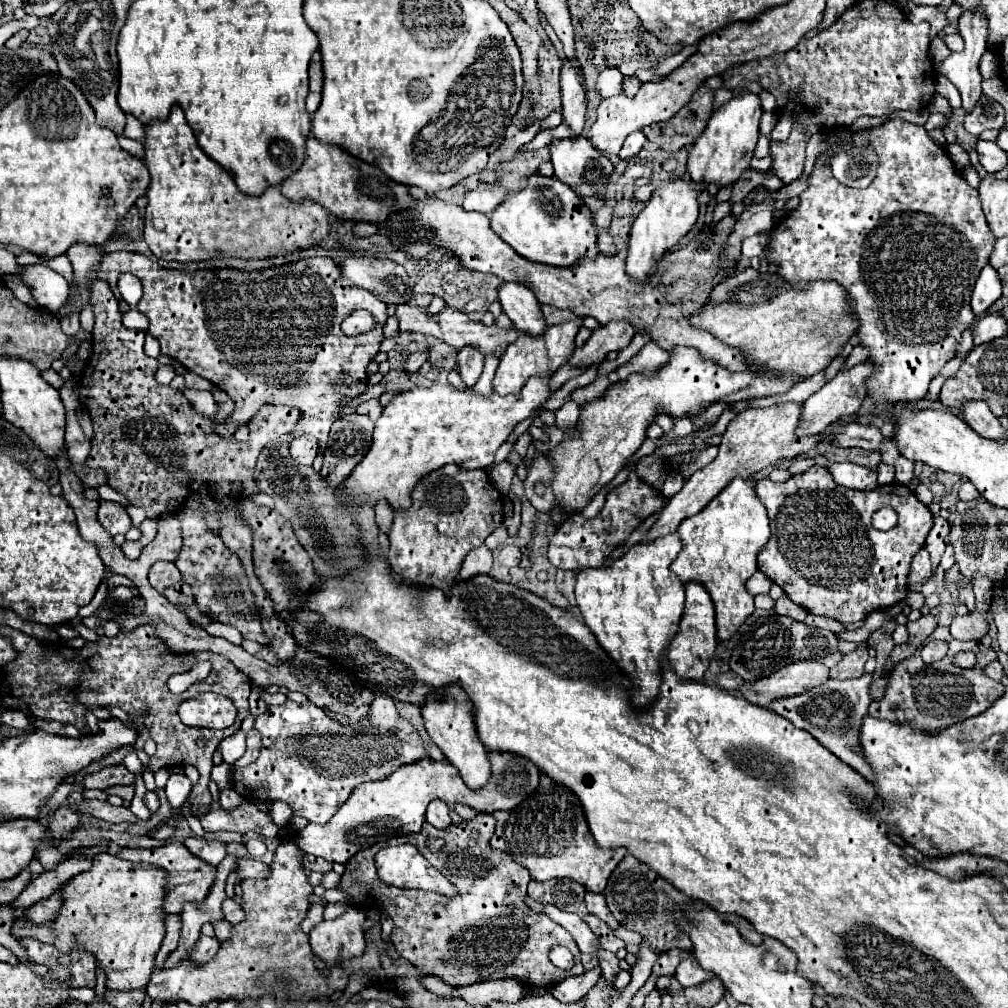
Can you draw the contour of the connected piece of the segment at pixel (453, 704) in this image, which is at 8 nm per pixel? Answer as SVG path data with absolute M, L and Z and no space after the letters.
M451 685L443 691L441 701L437 701L435 697L431 697L427 701L429 703L423 705L421 715L423 715L425 729L427 729L429 737L443 751L447 761L453 767L459 769L459 775L469 789L477 791L477 789L485 787L489 777L491 777L491 763L489 763L489 757L487 757L487 751L485 751L483 743L477 737L475 723L473 723L473 713L471 713L473 707L471 707L465 691L461 691L461 687L457 687L457 685Z

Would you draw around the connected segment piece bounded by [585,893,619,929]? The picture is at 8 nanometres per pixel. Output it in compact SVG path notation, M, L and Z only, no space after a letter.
M587 893L587 895L585 895L585 903L587 903L587 909L589 909L589 913L597 915L599 919L603 919L603 921L605 921L605 923L607 923L611 929L617 929L617 927L619 927L619 921L617 921L617 919L613 919L611 911L607 909L607 903L605 903L603 895Z

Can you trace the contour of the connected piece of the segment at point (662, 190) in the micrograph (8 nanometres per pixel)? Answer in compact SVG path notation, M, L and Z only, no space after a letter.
M677 177L659 185L651 199L645 203L643 211L637 215L631 237L629 237L629 253L627 253L627 273L635 279L645 279L655 271L655 263L669 251L685 233L689 233L699 215L699 193L703 191L703 183L693 183L691 179Z

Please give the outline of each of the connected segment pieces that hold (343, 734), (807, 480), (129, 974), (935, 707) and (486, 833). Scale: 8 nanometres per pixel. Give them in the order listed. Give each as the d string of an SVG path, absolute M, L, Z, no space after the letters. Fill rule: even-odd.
M375 697L365 727L367 731L357 733L311 701L301 705L287 701L279 707L267 707L265 713L257 715L253 727L261 735L261 753L251 765L233 771L233 789L253 801L285 801L293 815L323 825L357 785L385 779L399 767L429 757L421 735L399 715L389 697Z
M813 465L805 473L793 475L783 483L771 479L757 481L755 493L765 505L771 521L771 539L759 553L759 571L777 583L795 603L815 615L833 617L841 623L855 623L865 619L871 611L887 609L905 599L907 575L915 553L925 545L925 537L933 527L933 515L911 489L901 483L877 487L873 491L857 491L837 485L825 467ZM883 505L899 513L899 521L889 531L877 531L871 525L871 515Z
M97 853L95 863L91 869L75 875L65 883L63 893L63 909L51 927L33 927L23 921L23 911L17 911L13 923L13 937L35 937L43 943L55 945L59 951L71 951L73 945L81 945L83 949L91 951L97 957L97 963L107 975L107 987L129 991L129 989L145 989L151 979L153 959L161 947L165 935L165 917L163 901L165 901L165 885L167 885L167 871L159 867L151 867L147 863L131 863L111 853Z
M949 635L939 637L939 639L949 641L949 653L941 661L927 665L915 653L915 655L909 655L907 659L903 659L903 663L893 663L889 673L885 673L887 687L885 687L883 699L873 701L869 705L869 711L873 717L889 719L893 723L911 723L913 727L923 729L923 731L937 731L939 727L943 729L943 727L963 721L971 715L979 715L981 711L991 707L991 703L995 699L999 699L1003 695L1005 687L1001 683L985 677L981 671L989 661L997 659L997 655L991 647L985 649L977 641L957 641L957 639L951 639ZM961 651L977 653L977 663L973 669L961 669L953 663L953 657Z
M477 813L471 821L461 821L459 825L451 823L447 829L437 829L425 823L415 835L393 837L353 855L345 863L339 889L345 889L351 895L351 903L355 907L383 907L395 923L391 943L395 945L397 953L417 965L425 975L435 975L453 987L505 977L519 977L523 985L543 985L571 975L581 975L585 971L579 959L581 951L577 949L571 933L555 925L555 921L551 921L547 915L527 907L525 897L531 875L507 853L489 847L493 831L495 819L487 813ZM429 837L443 837L447 843L447 847L439 853L439 869L459 889L455 897L449 899L429 891L399 889L381 883L375 871L373 851L397 843L411 843L421 851L429 851L425 847L425 839ZM555 945L563 945L573 953L575 963L569 971L557 969L549 961L549 949Z

